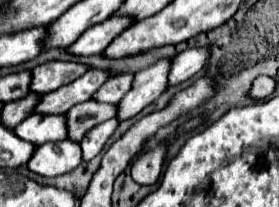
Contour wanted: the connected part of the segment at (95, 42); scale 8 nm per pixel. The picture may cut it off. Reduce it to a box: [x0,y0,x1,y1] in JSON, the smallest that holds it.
[67,17,133,57]

